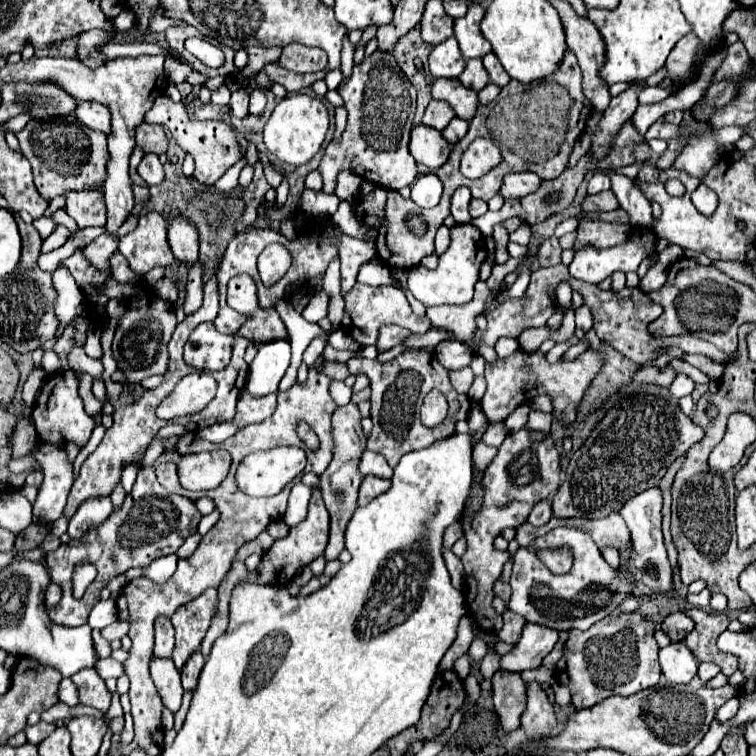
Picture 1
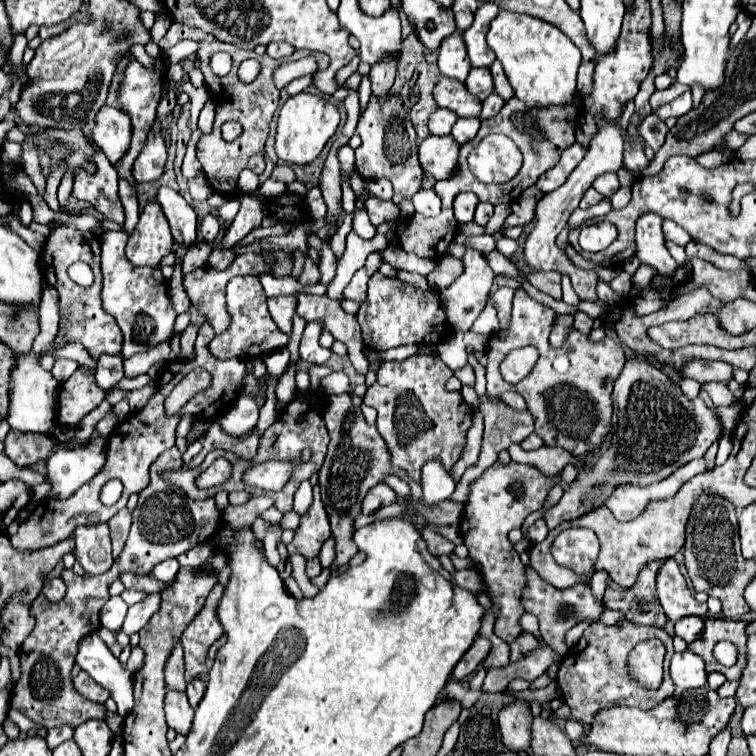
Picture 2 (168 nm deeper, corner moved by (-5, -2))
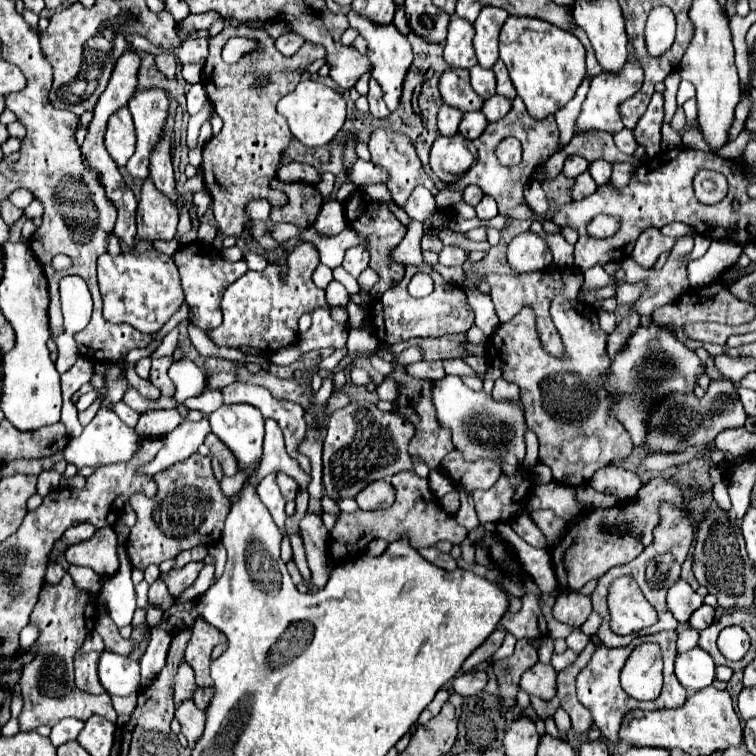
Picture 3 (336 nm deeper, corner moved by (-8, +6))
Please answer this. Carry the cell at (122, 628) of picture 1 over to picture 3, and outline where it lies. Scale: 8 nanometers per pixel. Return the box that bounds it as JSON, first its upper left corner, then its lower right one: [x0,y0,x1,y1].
[148,580,174,610]

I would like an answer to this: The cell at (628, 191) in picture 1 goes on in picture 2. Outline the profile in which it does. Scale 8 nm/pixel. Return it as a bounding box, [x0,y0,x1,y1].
[637,214,677,274]

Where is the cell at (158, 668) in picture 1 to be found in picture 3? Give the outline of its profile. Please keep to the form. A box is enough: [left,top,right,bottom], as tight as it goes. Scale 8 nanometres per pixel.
[174,700,204,748]

